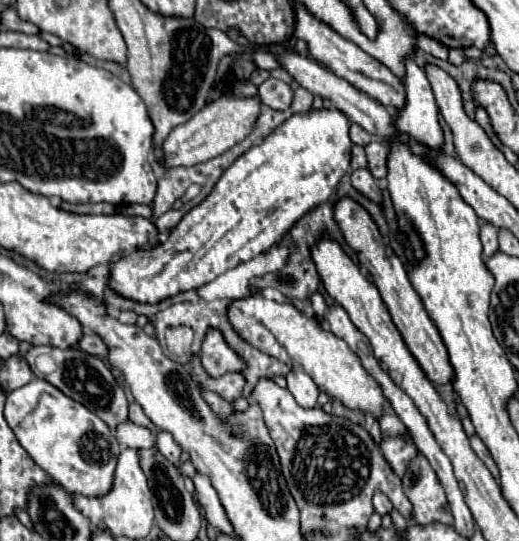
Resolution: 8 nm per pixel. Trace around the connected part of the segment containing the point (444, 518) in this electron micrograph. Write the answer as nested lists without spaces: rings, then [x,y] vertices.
[[[418,453],[402,479],[404,493],[414,505],[416,523],[432,523],[440,521],[452,525],[452,513],[448,511],[448,501],[440,481],[436,481],[434,469],[428,465],[426,457]]]

